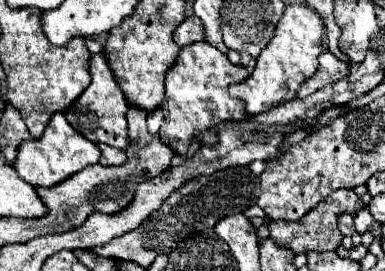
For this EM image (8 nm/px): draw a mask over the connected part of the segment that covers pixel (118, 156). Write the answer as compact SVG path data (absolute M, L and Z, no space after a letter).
M99 143L97 147L101 151L101 159L99 159L101 165L121 165L121 163L125 163L125 151L103 145L103 143Z

